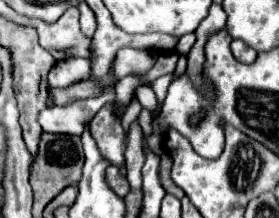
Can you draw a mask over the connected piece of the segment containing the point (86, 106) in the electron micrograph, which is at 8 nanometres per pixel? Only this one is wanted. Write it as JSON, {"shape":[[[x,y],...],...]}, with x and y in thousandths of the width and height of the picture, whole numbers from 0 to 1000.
{"shape":[[[394,404],[394,422],[373,422],[358,450],[301,450],[301,459],[265,459],[258,477],[237,477],[237,486],[165,495],[158,514],[143,514],[136,550],[158,606],[287,624],[315,550],[330,550],[344,514],[409,450],[416,450],[409,404]]]}

